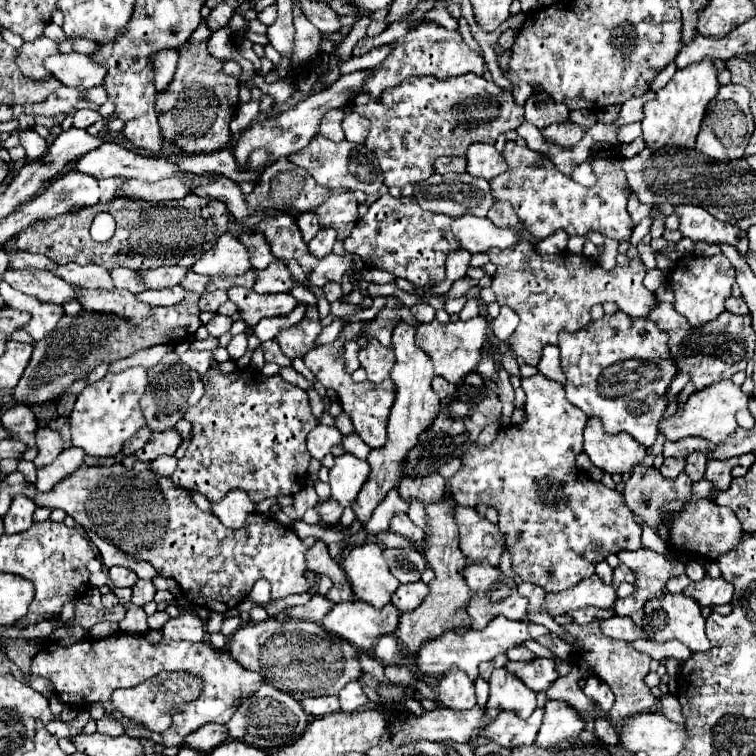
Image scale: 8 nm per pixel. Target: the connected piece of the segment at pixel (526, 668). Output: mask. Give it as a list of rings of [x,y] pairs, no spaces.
[[[536,658],[534,662],[508,662],[508,672],[514,672],[534,692],[546,692],[558,678],[556,662],[552,658]]]

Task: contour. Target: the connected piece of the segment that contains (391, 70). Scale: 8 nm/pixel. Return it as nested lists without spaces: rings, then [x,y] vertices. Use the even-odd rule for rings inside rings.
[[[420,22],[412,26],[406,36],[392,42],[390,54],[386,56],[384,62],[372,68],[372,74],[362,84],[360,92],[366,92],[370,96],[380,96],[386,88],[398,86],[402,80],[412,78],[412,76],[434,76],[438,80],[446,80],[450,76],[462,76],[468,72],[482,76],[484,64],[486,64],[484,58],[472,52],[458,32],[448,32],[436,22]]]

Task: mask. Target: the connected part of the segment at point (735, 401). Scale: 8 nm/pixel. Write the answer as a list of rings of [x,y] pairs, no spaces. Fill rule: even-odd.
[[[720,380],[716,384],[712,384],[710,388],[704,388],[700,392],[694,392],[682,406],[680,412],[676,412],[674,416],[670,418],[664,418],[660,420],[658,428],[660,432],[664,434],[666,440],[682,440],[682,438],[688,438],[688,436],[698,436],[698,438],[706,438],[714,444],[720,444],[724,442],[736,428],[736,418],[734,414],[740,410],[740,408],[748,408],[748,400],[750,396],[746,396],[740,386],[736,386],[732,380]]]

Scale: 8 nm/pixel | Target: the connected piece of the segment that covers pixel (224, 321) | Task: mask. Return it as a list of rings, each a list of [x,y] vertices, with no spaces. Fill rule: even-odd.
[[[214,316],[208,324],[206,324],[206,330],[210,336],[214,338],[220,338],[224,332],[228,332],[232,326],[232,320],[226,318],[226,316]]]

